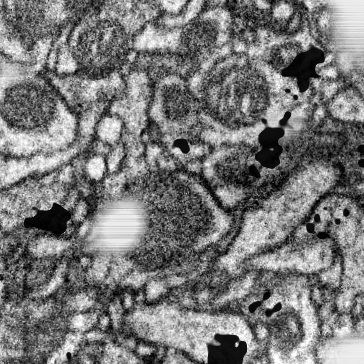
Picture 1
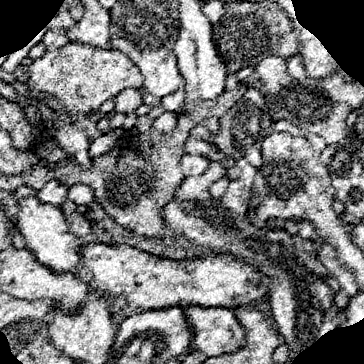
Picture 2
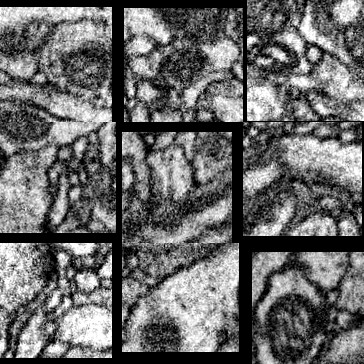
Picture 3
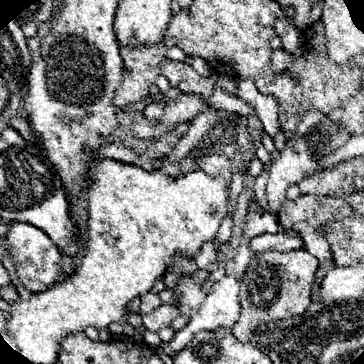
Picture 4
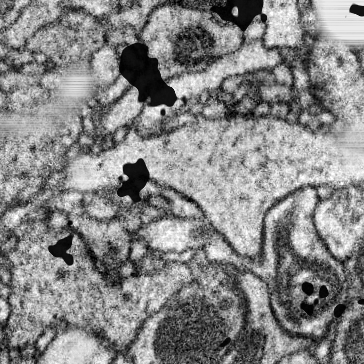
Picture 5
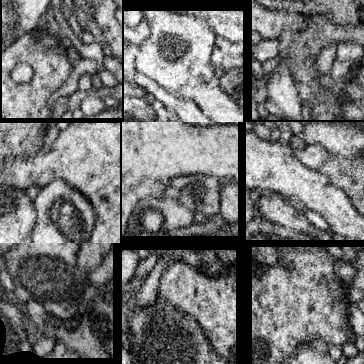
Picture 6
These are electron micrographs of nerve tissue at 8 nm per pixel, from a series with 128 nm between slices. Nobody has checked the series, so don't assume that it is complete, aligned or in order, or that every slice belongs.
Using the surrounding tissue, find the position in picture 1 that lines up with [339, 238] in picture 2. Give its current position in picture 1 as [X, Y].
[320, 89]

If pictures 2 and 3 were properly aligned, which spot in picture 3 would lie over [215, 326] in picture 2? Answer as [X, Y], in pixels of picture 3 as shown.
[309, 267]

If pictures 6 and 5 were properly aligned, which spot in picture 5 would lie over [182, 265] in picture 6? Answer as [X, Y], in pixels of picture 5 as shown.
[171, 260]

